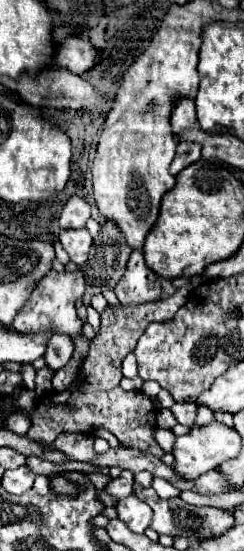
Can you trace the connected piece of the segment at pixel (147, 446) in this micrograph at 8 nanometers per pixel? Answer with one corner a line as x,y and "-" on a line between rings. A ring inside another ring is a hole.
193,276
191,286
183,286
173,296
165,300
155,300
153,304
145,304
141,308
129,308
129,306
115,308
109,304
107,312
101,314
101,328
95,340
91,342
89,352
83,358
81,370
75,376
75,380
63,392
53,392
53,396
47,398
45,402
37,402
37,406
31,412
23,412
31,420
27,438
47,446
63,432
91,434
97,428
105,428
119,438
121,446
137,448
141,452
149,452
157,458
163,458
165,450
155,440
155,430
157,430
155,402
143,392
125,392
119,386
119,380
123,378
121,362
129,352
135,350
135,344
139,336
145,332
145,328
151,322
171,320
177,314
177,310
185,304
187,294
199,284
201,276

